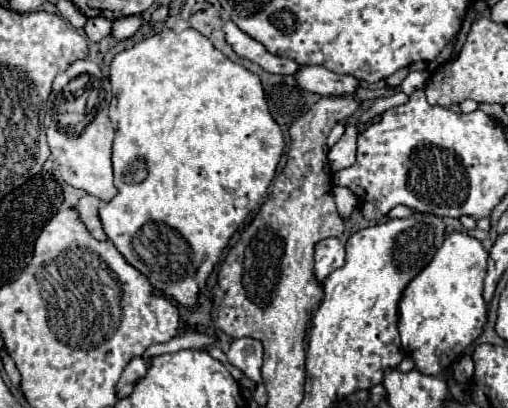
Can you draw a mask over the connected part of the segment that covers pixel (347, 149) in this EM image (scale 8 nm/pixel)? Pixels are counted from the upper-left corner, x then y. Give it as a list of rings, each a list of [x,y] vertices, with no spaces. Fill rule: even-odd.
[[[348,123],[346,125],[346,133],[342,135],[342,139],[328,153],[332,171],[340,171],[340,169],[346,169],[346,167],[354,165],[354,157],[356,157],[356,137],[358,137],[356,127],[352,123]]]

